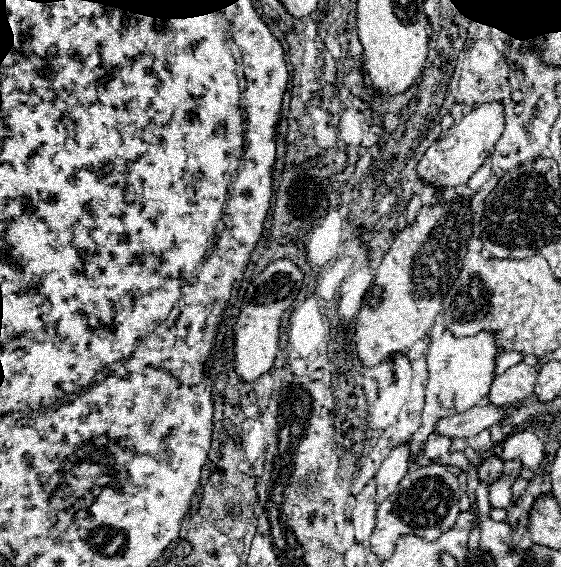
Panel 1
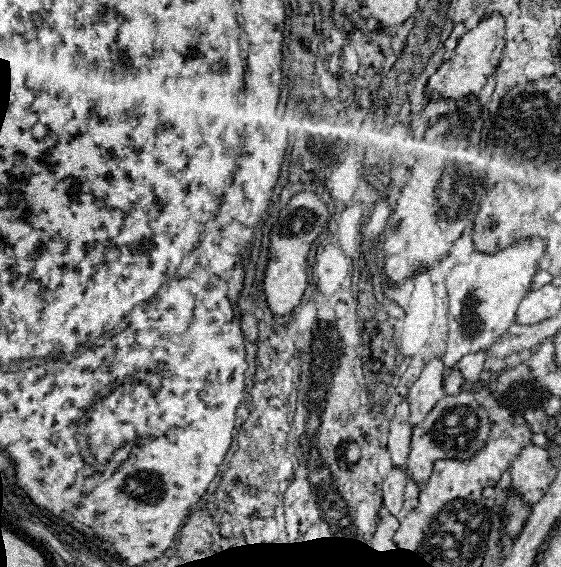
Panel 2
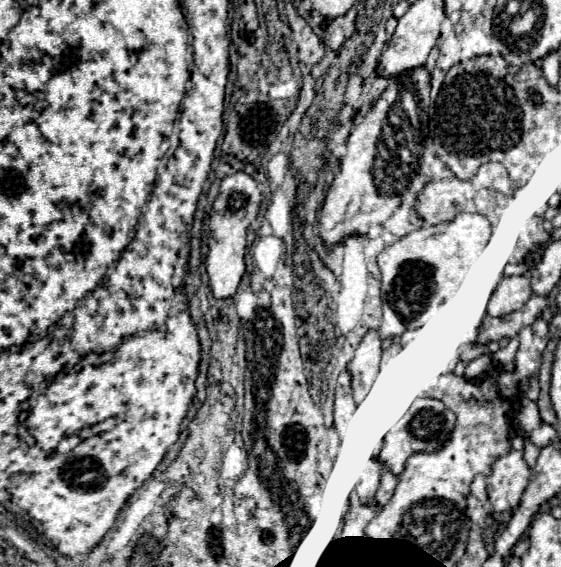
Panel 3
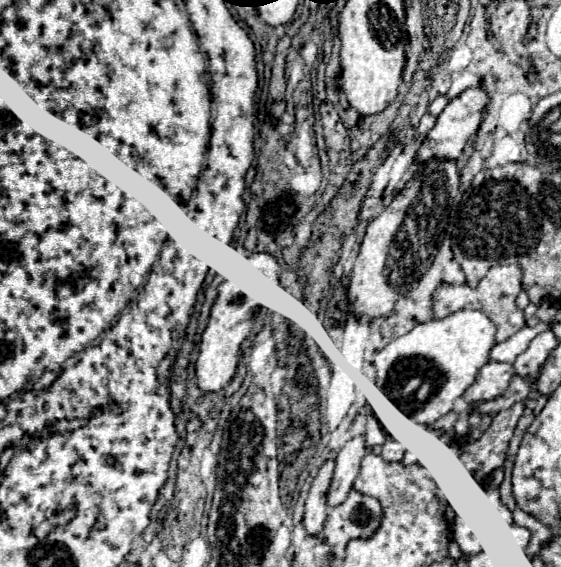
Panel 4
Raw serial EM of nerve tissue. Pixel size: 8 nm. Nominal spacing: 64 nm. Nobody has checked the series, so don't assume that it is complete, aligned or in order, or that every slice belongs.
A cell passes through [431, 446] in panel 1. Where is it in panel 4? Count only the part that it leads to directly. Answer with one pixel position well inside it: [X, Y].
[393, 451]

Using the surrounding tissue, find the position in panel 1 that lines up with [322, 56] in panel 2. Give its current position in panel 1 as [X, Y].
[323, 125]

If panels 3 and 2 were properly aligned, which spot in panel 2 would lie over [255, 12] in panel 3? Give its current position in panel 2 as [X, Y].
[314, 22]

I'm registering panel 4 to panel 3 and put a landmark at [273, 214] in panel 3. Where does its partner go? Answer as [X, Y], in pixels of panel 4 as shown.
[268, 316]

